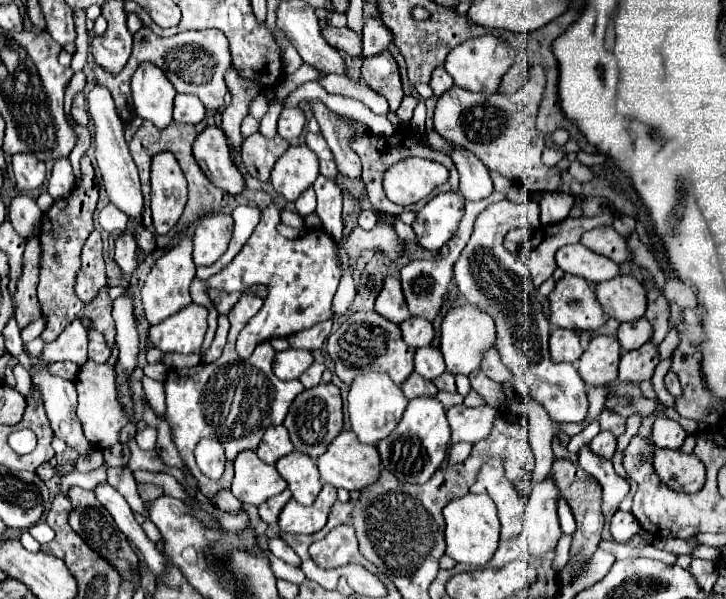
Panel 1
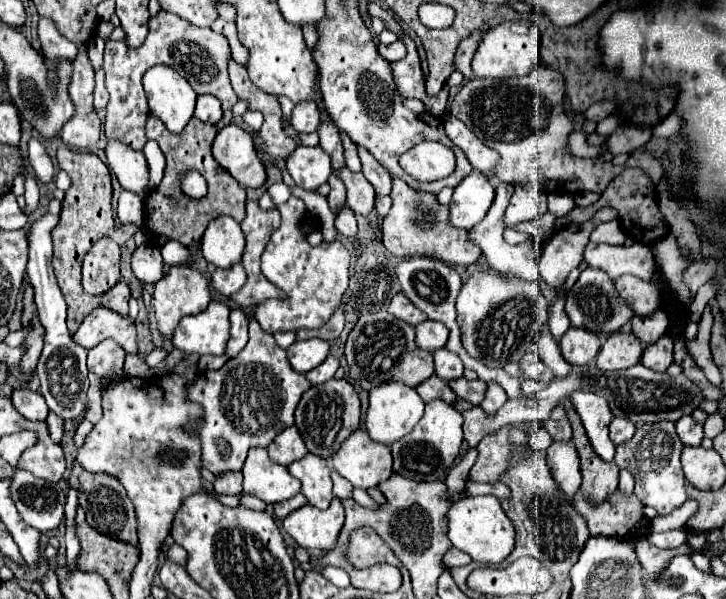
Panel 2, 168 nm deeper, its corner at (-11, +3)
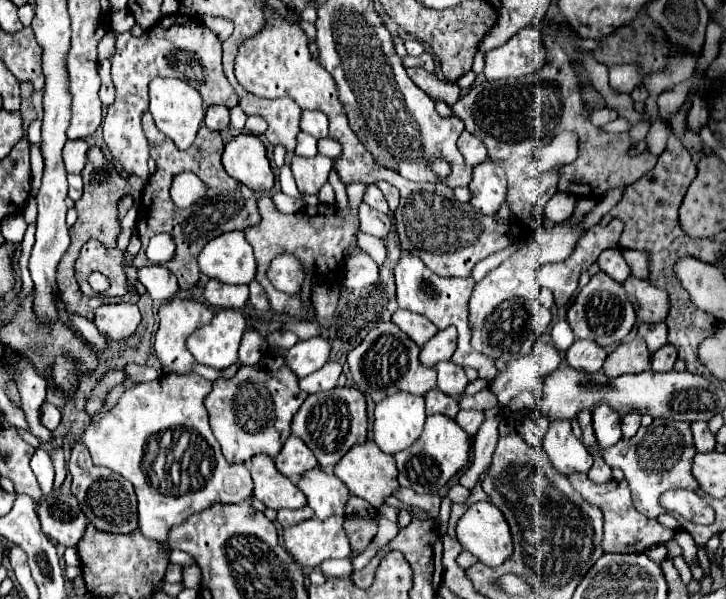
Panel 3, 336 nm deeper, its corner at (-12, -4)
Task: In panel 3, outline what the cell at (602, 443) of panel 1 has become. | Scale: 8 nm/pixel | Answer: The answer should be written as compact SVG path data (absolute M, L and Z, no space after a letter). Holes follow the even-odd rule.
M626 415L622 419L622 437L624 439L630 439L640 427L640 417L638 415Z

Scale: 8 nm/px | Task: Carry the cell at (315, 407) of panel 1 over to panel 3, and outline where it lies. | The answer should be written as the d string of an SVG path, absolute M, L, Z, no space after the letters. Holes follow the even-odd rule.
M334 387L330 391L308 395L306 403L302 403L292 419L292 433L310 447L320 467L336 465L352 445L364 443L366 427L366 399L356 387Z

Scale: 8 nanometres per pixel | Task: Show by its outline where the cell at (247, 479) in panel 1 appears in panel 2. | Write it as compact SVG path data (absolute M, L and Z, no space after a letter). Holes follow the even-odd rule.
M251 448L243 466L243 492L253 494L267 504L287 500L301 492L299 480L295 480L285 466L269 460L267 450Z

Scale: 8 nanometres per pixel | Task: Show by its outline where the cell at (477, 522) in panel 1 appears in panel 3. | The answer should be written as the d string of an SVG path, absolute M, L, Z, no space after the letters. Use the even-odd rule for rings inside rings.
M490 501L472 503L466 509L466 513L460 517L460 521L456 525L456 537L466 551L470 551L478 561L482 561L488 567L498 567L512 555L510 527L508 527L504 515L500 513L500 509L496 505L492 505Z

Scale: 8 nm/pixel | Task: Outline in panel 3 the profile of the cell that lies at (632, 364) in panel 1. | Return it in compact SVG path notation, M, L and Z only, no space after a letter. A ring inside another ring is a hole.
M672 345L660 347L656 353L652 353L652 371L672 371L676 361L676 349Z

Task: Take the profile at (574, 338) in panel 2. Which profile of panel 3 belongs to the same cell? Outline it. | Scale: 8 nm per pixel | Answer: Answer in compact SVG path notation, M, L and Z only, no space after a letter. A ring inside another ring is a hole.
M576 339L574 345L566 351L566 363L580 367L580 371L600 371L604 359L606 349L588 339Z

